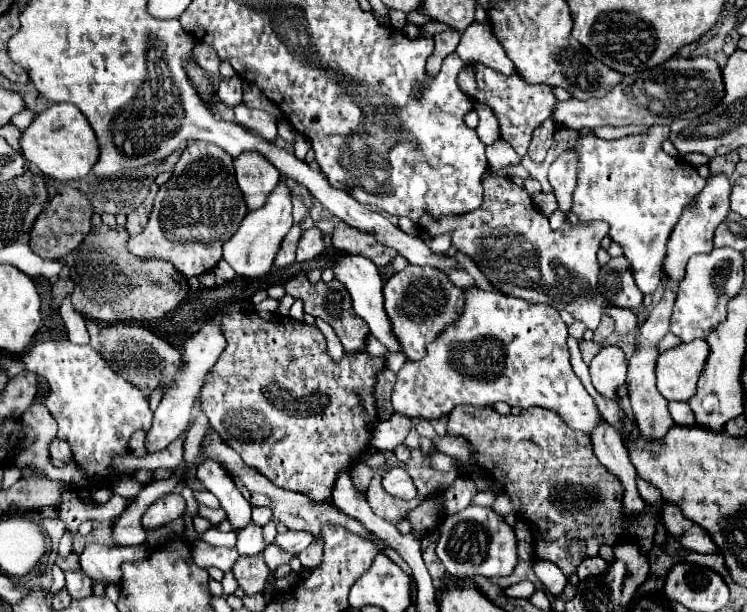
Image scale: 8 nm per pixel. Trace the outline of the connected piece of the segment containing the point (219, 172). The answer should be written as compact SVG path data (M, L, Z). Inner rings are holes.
M196 140L196 142L188 144L188 148L182 152L170 180L160 188L160 192L156 196L154 210L150 214L146 230L128 240L128 250L138 258L168 260L168 262L172 262L172 266L176 266L176 270L180 270L188 278L200 276L202 272L212 270L220 262L222 244L238 230L246 212L248 210L246 210L244 198L242 198L242 192L234 180L232 156L214 144Z

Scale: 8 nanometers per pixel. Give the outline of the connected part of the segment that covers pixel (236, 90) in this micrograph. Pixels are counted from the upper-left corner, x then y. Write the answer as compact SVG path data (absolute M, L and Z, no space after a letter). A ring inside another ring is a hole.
M234 76L230 80L222 80L218 84L218 92L216 94L218 94L222 104L226 104L230 108L238 106L242 102L242 80L238 76Z

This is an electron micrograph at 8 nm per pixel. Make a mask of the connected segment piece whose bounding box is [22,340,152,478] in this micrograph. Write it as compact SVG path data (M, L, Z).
M52 340L52 342L38 342L34 348L22 354L22 362L26 364L26 370L32 370L34 374L46 378L48 382L48 398L46 408L52 414L52 418L58 422L58 438L66 440L74 452L74 462L86 470L88 476L94 478L108 478L112 470L112 458L128 454L128 440L130 436L144 428L148 430L152 426L152 410L148 406L148 400L144 394L128 384L124 378L120 378L106 360L92 350L90 346L76 346L70 340Z

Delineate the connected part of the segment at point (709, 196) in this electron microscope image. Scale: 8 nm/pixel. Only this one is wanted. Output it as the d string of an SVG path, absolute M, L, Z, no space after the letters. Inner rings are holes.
M712 174L706 180L706 188L696 196L696 204L690 210L684 210L680 222L676 224L670 240L668 240L668 250L666 250L666 258L664 258L664 272L666 278L672 282L680 282L686 274L686 262L690 256L694 254L708 254L714 250L712 246L712 236L716 226L728 216L730 212L730 182L724 174Z

